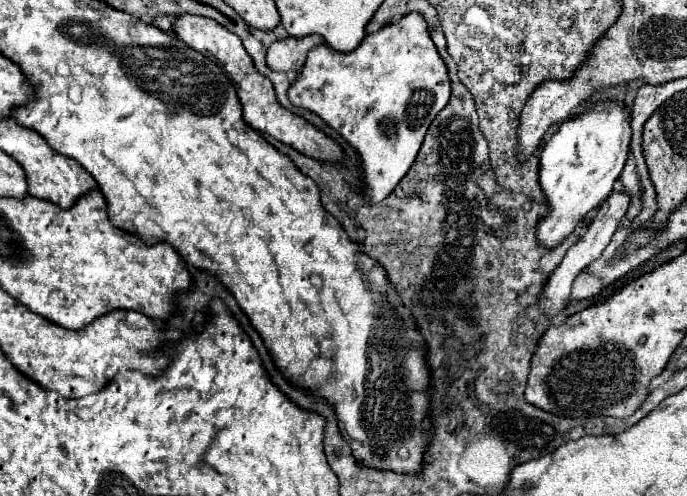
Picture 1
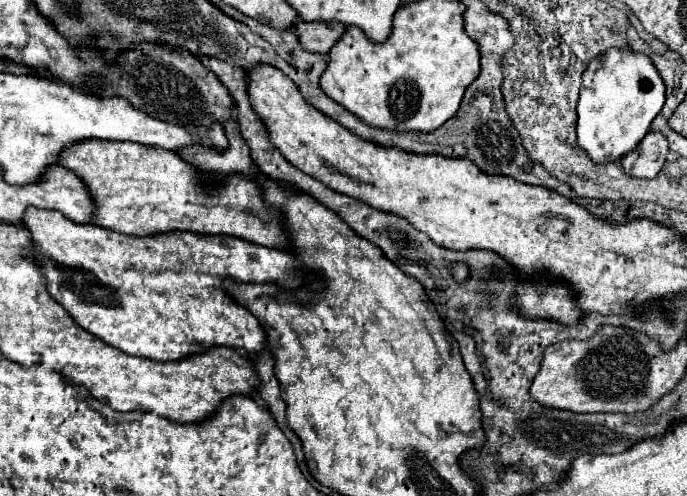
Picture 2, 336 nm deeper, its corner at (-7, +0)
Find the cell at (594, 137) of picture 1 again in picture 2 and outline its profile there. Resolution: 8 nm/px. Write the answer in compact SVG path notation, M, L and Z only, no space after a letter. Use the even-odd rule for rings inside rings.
M610 48L598 54L582 74L580 100L578 100L578 144L588 152L594 162L610 162L632 152L638 142L650 132L652 120L664 106L664 82L646 54L632 52L628 48Z

